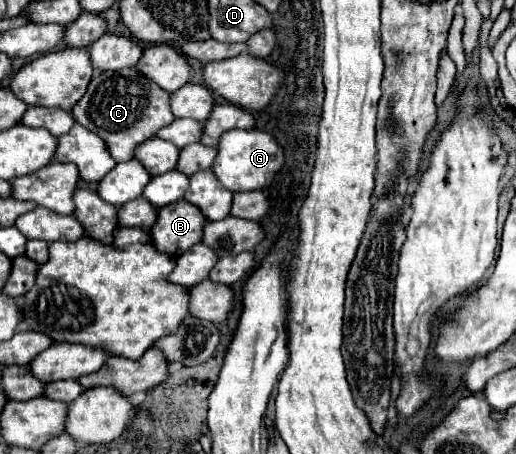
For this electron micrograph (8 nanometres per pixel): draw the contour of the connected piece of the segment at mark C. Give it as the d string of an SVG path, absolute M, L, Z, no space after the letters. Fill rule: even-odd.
M119 69L119 71L103 71L95 73L91 79L87 93L73 107L73 117L79 125L89 131L101 135L107 141L107 147L113 159L129 161L133 159L133 151L147 139L153 139L161 127L167 127L175 121L171 111L171 93L157 87L151 79L145 79L137 69Z

